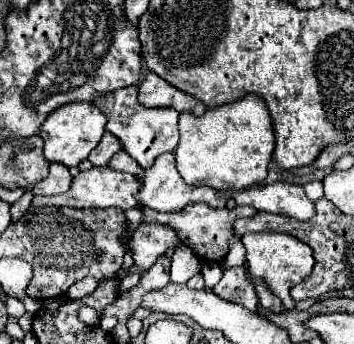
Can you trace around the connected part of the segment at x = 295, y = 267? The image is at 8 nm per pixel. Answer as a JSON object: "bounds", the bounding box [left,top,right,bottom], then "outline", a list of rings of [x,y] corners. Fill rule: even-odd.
{"bounds":[242,233,312,309],"outline":[[[246,233],[242,235],[242,243],[246,247],[246,265],[250,273],[264,279],[270,291],[274,291],[274,295],[280,297],[286,309],[294,309],[296,301],[290,297],[290,289],[312,273],[312,249],[288,233]]]}

